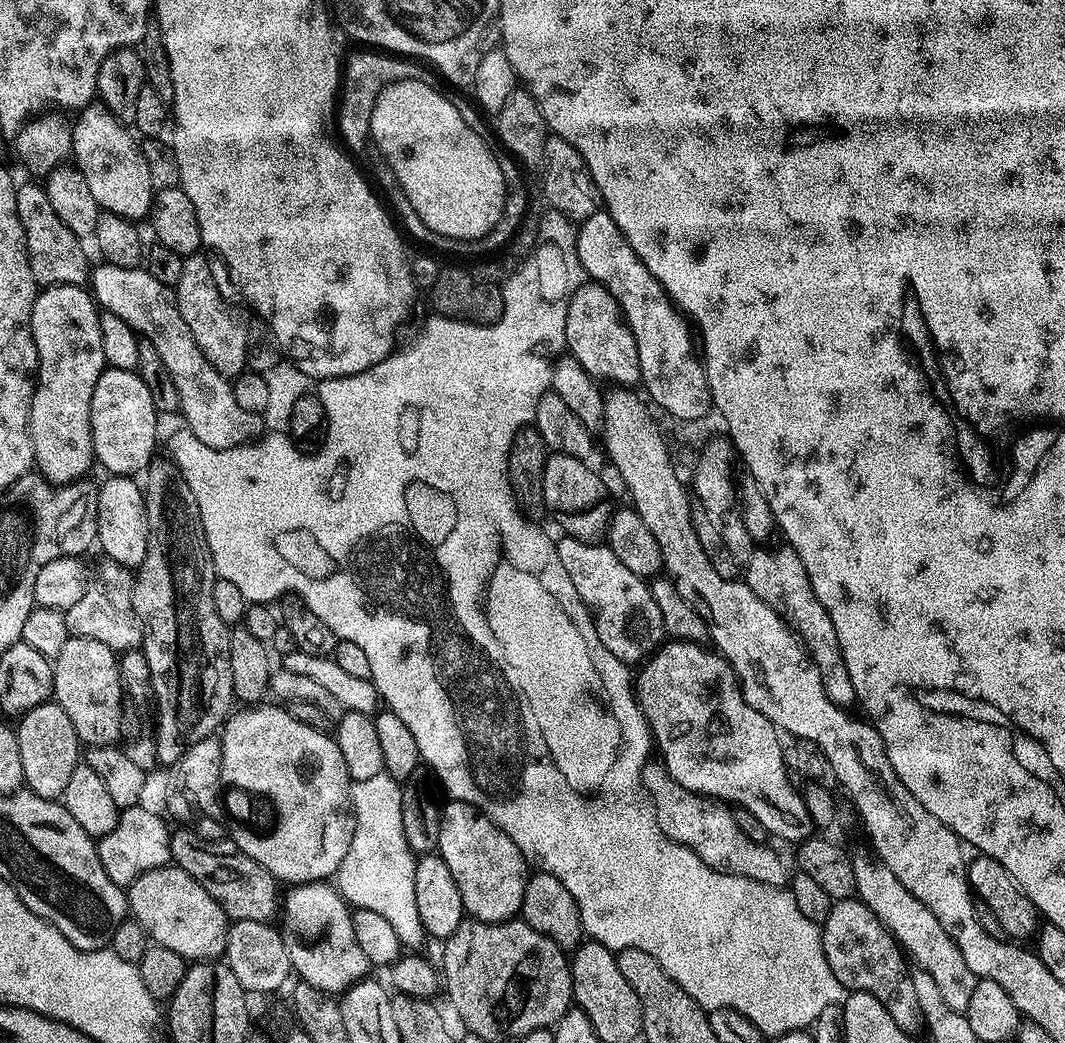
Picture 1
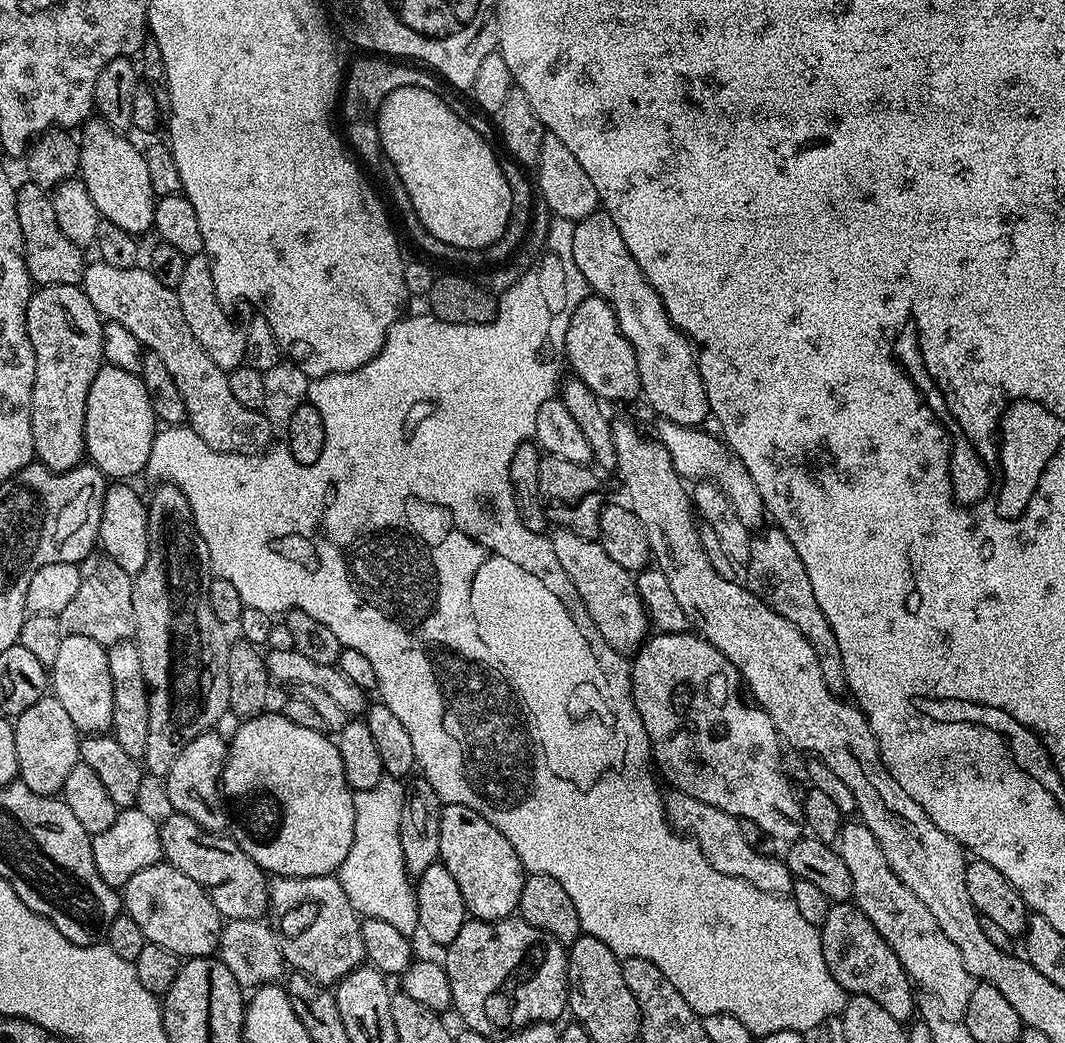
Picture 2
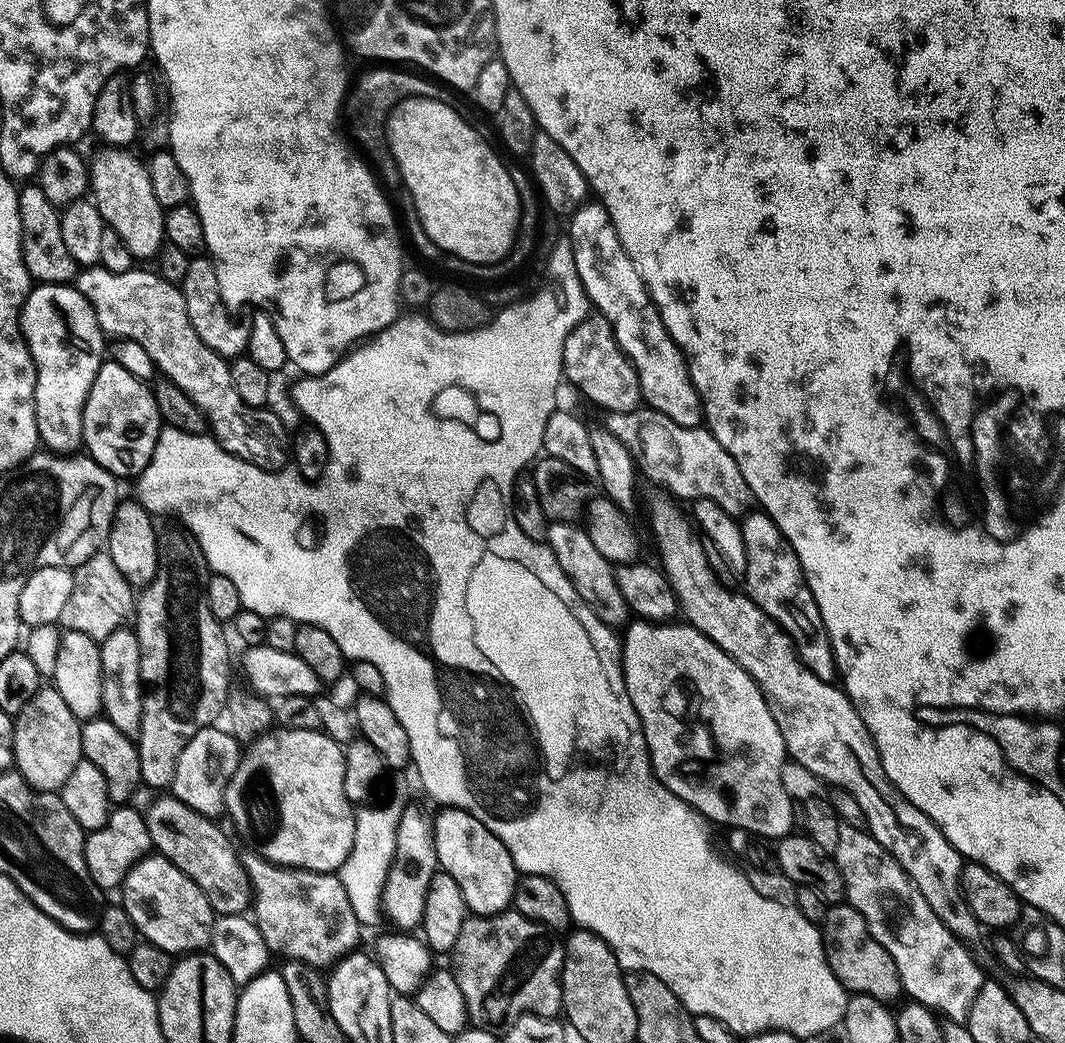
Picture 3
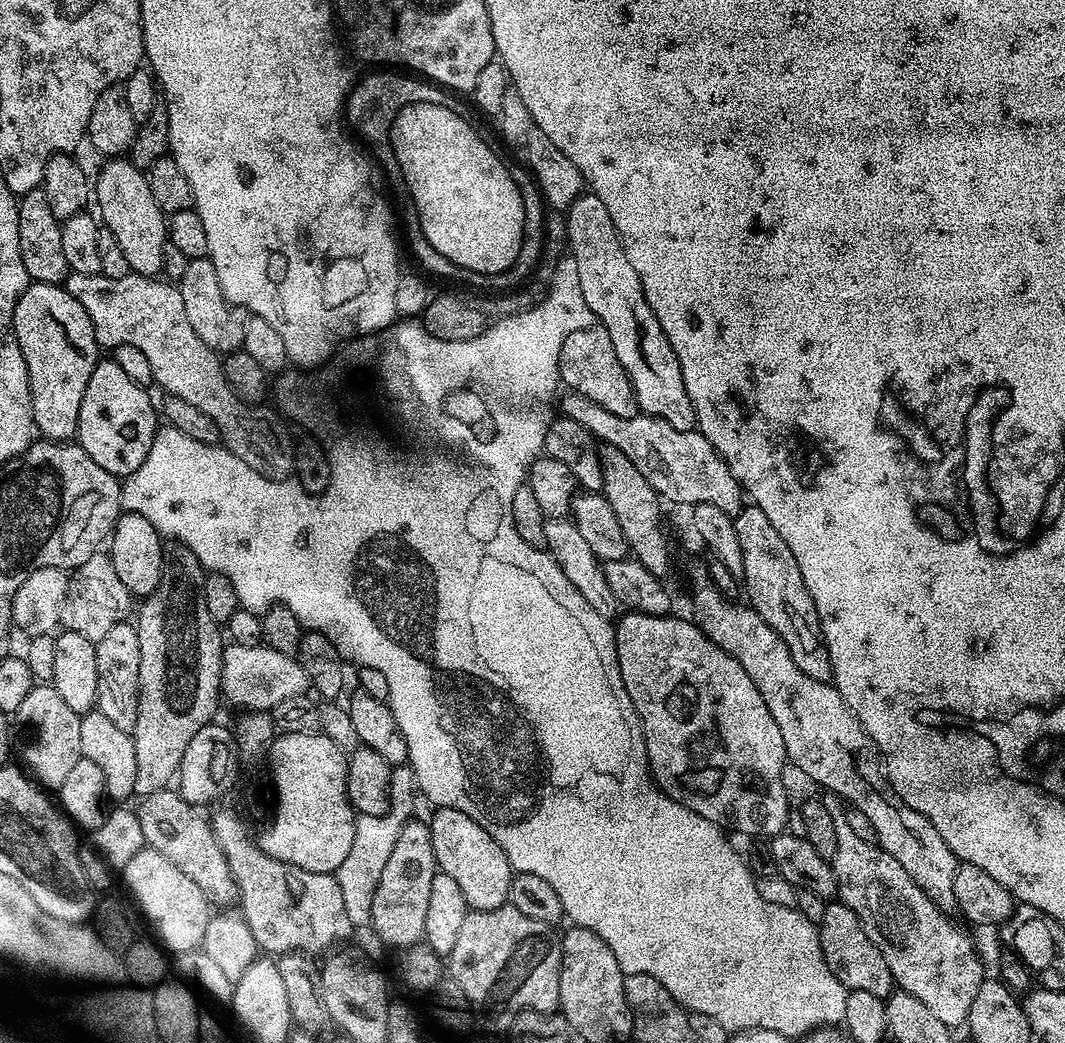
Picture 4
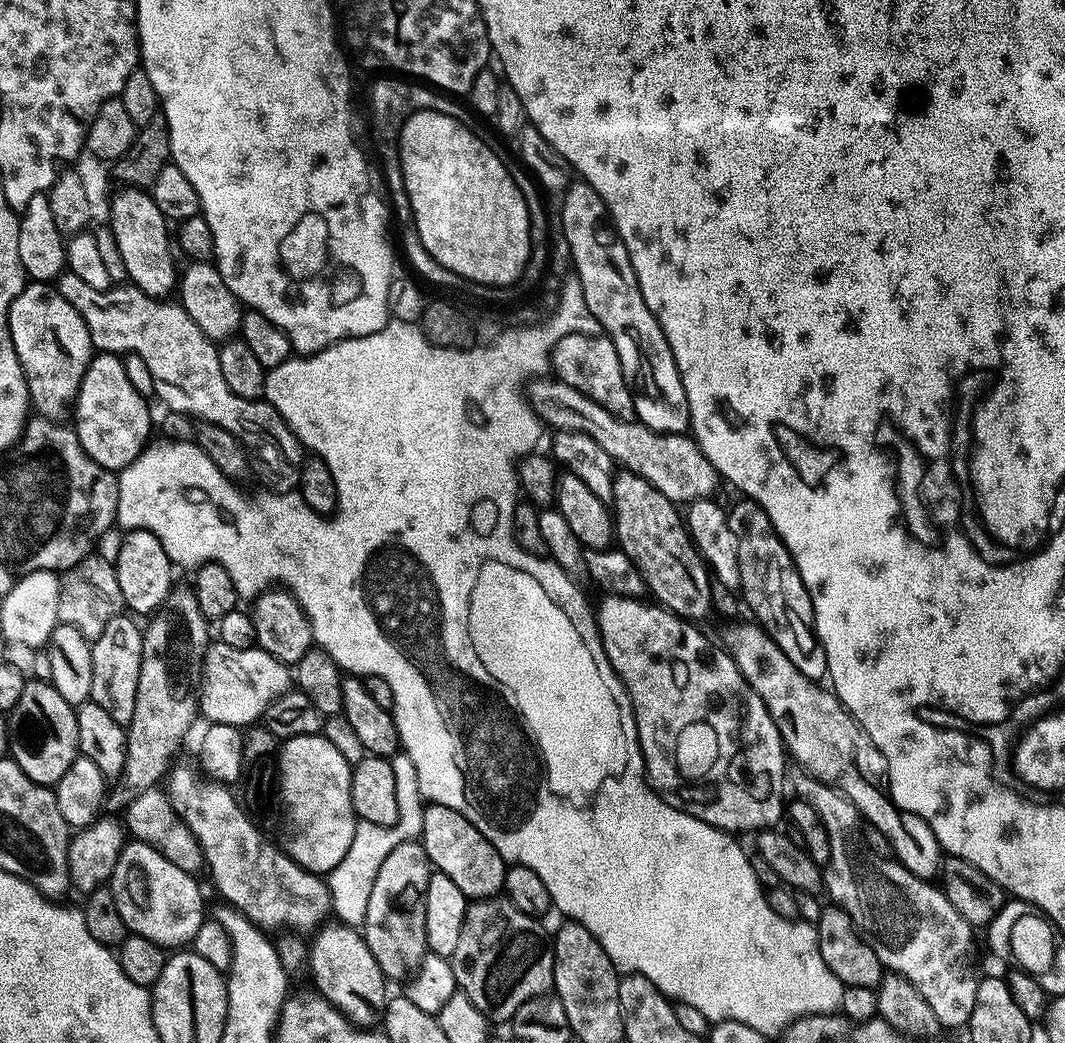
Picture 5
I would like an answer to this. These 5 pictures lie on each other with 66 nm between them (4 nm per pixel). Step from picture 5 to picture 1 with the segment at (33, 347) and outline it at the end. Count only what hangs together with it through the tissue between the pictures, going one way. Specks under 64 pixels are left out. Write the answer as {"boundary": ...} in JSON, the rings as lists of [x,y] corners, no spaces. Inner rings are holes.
{"boundary":[[[53,284],[45,287],[39,293],[34,302],[32,311],[32,337],[38,350],[38,375],[36,378],[36,392],[32,395],[32,409],[30,410],[30,422],[28,429],[32,435],[32,454],[35,467],[41,476],[53,486],[62,484],[75,484],[77,480],[87,477],[88,467],[93,467],[94,457],[92,454],[92,427],[90,426],[90,398],[94,398],[94,386],[98,386],[98,378],[104,373],[106,367],[102,354],[102,330],[100,329],[100,312],[98,305],[90,295],[87,287],[78,284]]]}

